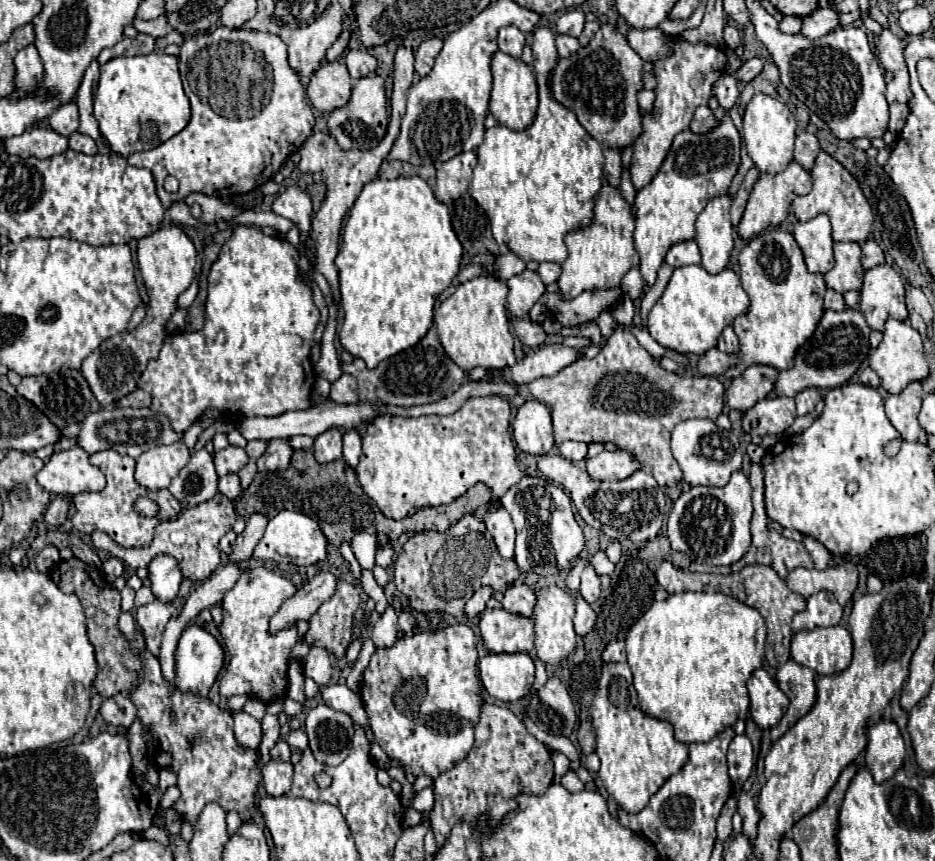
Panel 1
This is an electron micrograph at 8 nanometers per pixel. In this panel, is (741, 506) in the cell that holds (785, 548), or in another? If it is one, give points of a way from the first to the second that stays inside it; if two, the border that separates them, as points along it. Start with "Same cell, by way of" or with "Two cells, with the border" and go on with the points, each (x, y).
Two cells, with the border (731, 566), (747, 553), (752, 543), (750, 522), (754, 507), (752, 504), (752, 487), (748, 476)

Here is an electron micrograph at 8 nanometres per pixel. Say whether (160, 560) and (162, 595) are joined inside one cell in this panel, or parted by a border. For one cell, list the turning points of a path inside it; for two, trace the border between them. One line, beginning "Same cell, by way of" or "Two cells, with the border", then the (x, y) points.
Same cell, by way of (159, 578)

